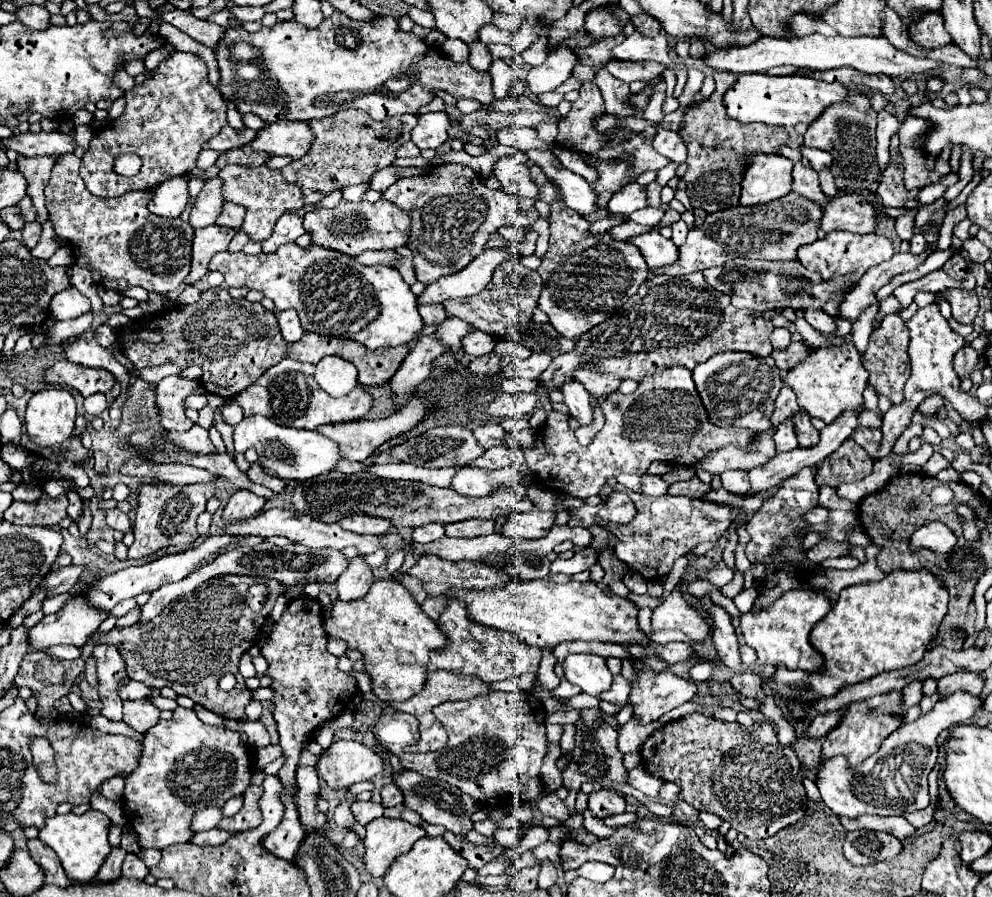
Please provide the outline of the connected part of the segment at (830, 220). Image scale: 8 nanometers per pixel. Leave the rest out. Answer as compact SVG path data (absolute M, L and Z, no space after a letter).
M839 194L823 210L821 230L849 230L855 234L871 234L877 228L875 208L859 194Z

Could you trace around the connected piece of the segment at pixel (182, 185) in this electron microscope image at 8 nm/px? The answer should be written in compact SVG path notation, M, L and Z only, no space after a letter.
M173 178L157 186L155 198L149 202L149 210L159 216L177 218L189 202L187 182L183 178Z

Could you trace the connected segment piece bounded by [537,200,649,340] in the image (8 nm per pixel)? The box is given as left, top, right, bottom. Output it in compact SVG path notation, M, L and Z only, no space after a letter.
M551 202L551 236L549 250L543 254L539 274L543 278L543 290L537 306L549 316L553 328L565 338L577 340L601 324L609 314L619 310L631 294L647 280L649 268L643 254L629 242L619 242L609 234L593 236L589 222L571 212L565 204Z

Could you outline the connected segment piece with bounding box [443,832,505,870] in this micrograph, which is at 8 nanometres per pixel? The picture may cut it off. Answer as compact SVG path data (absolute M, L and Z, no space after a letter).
M445 832L443 838L449 842L449 846L453 850L457 850L469 862L469 868L475 868L475 870L479 870L483 864L487 864L491 860L497 860L505 850L497 844L491 844L491 846L471 844L465 836L459 836L459 834L453 834L453 832Z

